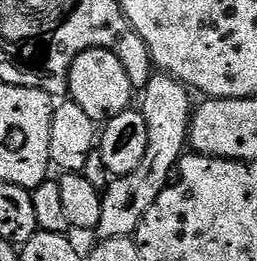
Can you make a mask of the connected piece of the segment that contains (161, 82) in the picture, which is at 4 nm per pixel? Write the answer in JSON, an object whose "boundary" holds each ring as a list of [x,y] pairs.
{"boundary":[[[162,72],[152,73],[147,86],[142,87],[143,106],[141,112],[145,116],[145,124],[149,124],[149,148],[145,148],[145,160],[143,163],[128,174],[121,174],[112,177],[105,187],[103,203],[101,204],[101,224],[97,234],[100,239],[104,238],[130,238],[139,229],[141,220],[149,208],[161,196],[161,192],[172,181],[176,173],[179,160],[183,157],[189,146],[189,135],[191,132],[191,118],[193,115],[192,91],[176,78],[170,78],[168,74]]]}

